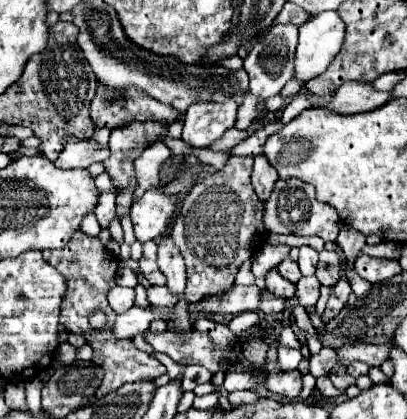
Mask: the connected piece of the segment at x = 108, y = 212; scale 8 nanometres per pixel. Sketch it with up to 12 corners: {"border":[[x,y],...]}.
{"border":[[102,192],[96,218],[108,228],[116,216],[116,196]]}

